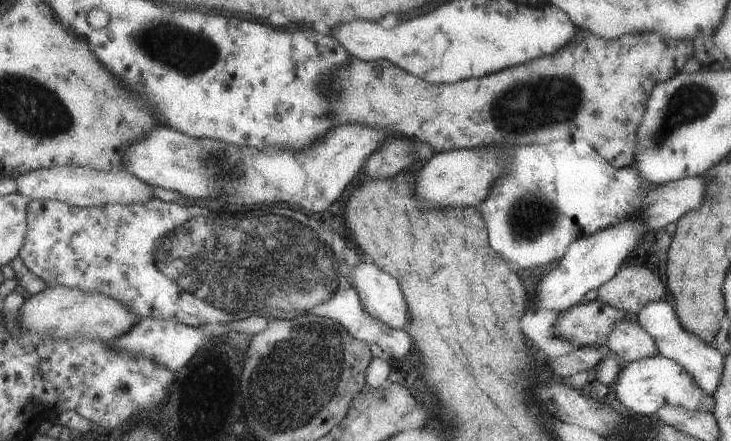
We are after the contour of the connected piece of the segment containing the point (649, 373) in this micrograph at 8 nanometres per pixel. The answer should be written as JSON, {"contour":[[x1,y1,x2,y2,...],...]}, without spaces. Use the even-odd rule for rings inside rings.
{"contour":[[665,356,642,358,623,364,615,386,614,394,622,402,622,406,640,416,654,416,662,406,681,406,694,412,708,412,715,403,714,396,706,394,694,376,688,374,688,370,684,370,678,362,668,360]]}

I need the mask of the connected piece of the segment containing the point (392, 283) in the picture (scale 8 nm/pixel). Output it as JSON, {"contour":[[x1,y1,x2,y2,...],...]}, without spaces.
{"contour":[[366,257,346,270,354,282,354,288,363,307,374,317,393,329,405,330,412,322,406,314,406,302,402,298,398,280,386,274]]}

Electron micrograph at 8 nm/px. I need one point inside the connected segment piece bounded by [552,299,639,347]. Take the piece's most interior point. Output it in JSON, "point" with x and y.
{"point":[589,324]}

